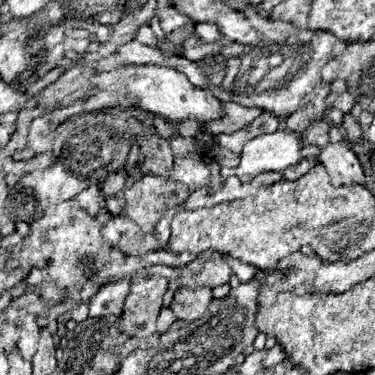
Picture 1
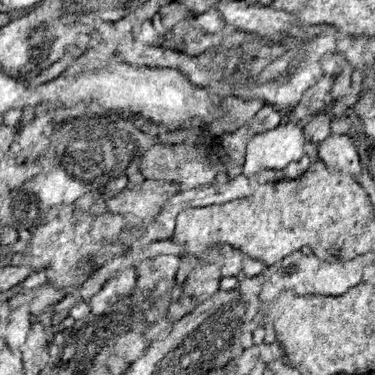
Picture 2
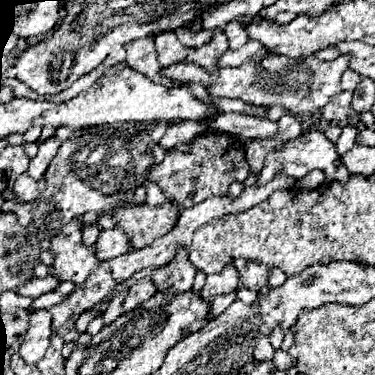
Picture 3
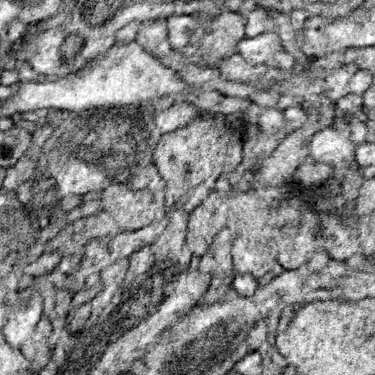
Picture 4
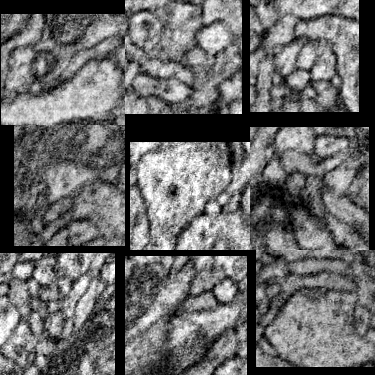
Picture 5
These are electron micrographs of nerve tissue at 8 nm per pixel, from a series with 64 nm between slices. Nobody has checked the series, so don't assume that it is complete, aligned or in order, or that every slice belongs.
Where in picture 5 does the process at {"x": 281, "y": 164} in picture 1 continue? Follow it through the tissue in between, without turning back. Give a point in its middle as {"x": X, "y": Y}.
{"x": 300, "y": 137}

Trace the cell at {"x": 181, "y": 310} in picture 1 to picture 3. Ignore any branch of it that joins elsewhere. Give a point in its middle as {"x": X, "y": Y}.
{"x": 224, "y": 284}

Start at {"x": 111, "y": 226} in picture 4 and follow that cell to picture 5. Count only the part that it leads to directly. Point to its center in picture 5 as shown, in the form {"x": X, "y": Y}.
{"x": 82, "y": 232}

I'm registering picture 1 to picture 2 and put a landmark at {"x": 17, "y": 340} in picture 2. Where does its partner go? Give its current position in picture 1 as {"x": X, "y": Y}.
{"x": 27, "y": 344}

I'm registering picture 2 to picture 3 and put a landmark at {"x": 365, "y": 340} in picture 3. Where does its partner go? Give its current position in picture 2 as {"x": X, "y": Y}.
{"x": 343, "y": 328}

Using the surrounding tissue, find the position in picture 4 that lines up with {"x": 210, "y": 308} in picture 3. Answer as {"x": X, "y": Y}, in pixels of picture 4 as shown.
{"x": 205, "y": 292}

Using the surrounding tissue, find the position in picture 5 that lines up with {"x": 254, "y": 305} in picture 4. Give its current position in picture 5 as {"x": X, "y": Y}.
{"x": 233, "y": 310}

